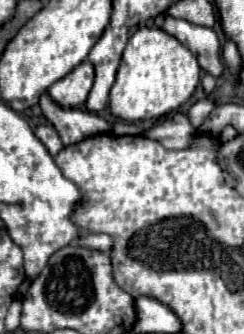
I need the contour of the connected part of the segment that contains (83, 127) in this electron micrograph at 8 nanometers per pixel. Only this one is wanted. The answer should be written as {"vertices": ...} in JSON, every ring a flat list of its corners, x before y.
{"vertices":[[42,92,40,108,42,108,46,120,60,134,60,140,64,146,76,144,94,134,110,132,110,124,104,118,100,118,98,114,84,112,84,110,70,110,70,114,68,114,66,110,62,110,58,104,54,104,50,100,48,92]]}

